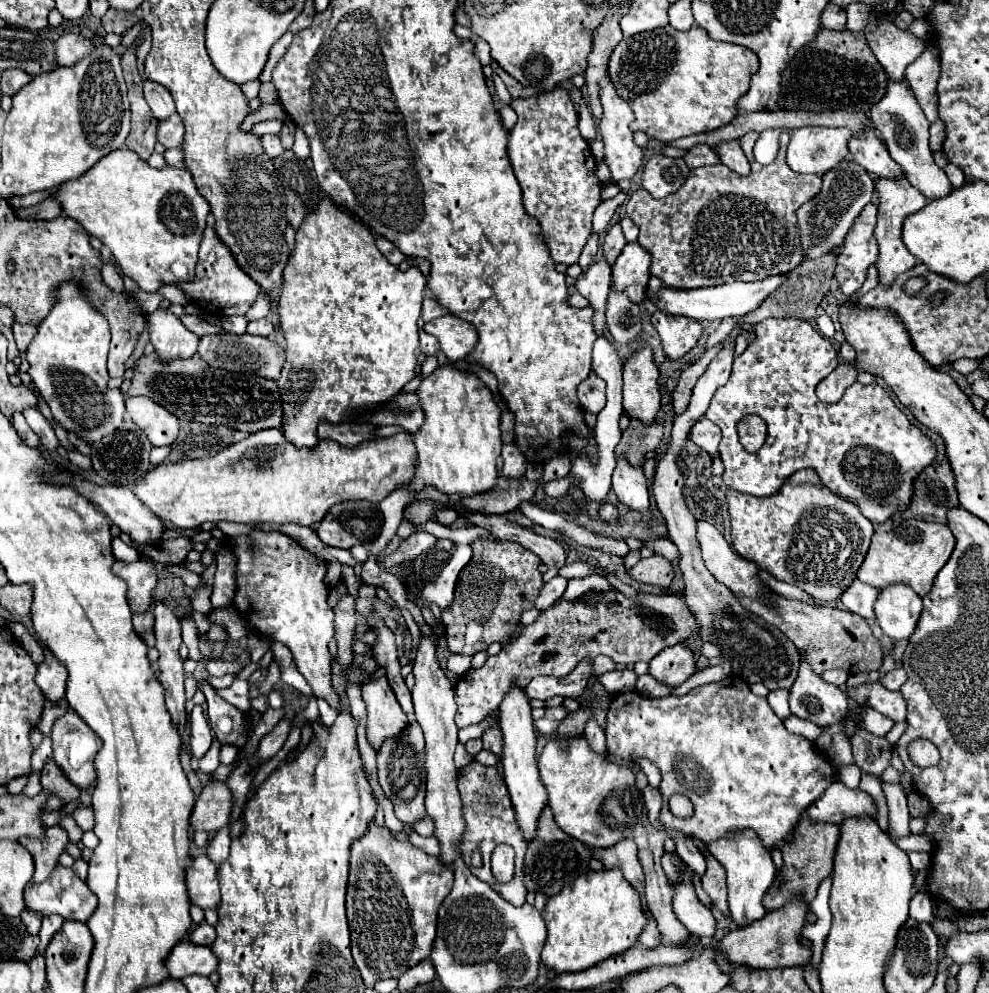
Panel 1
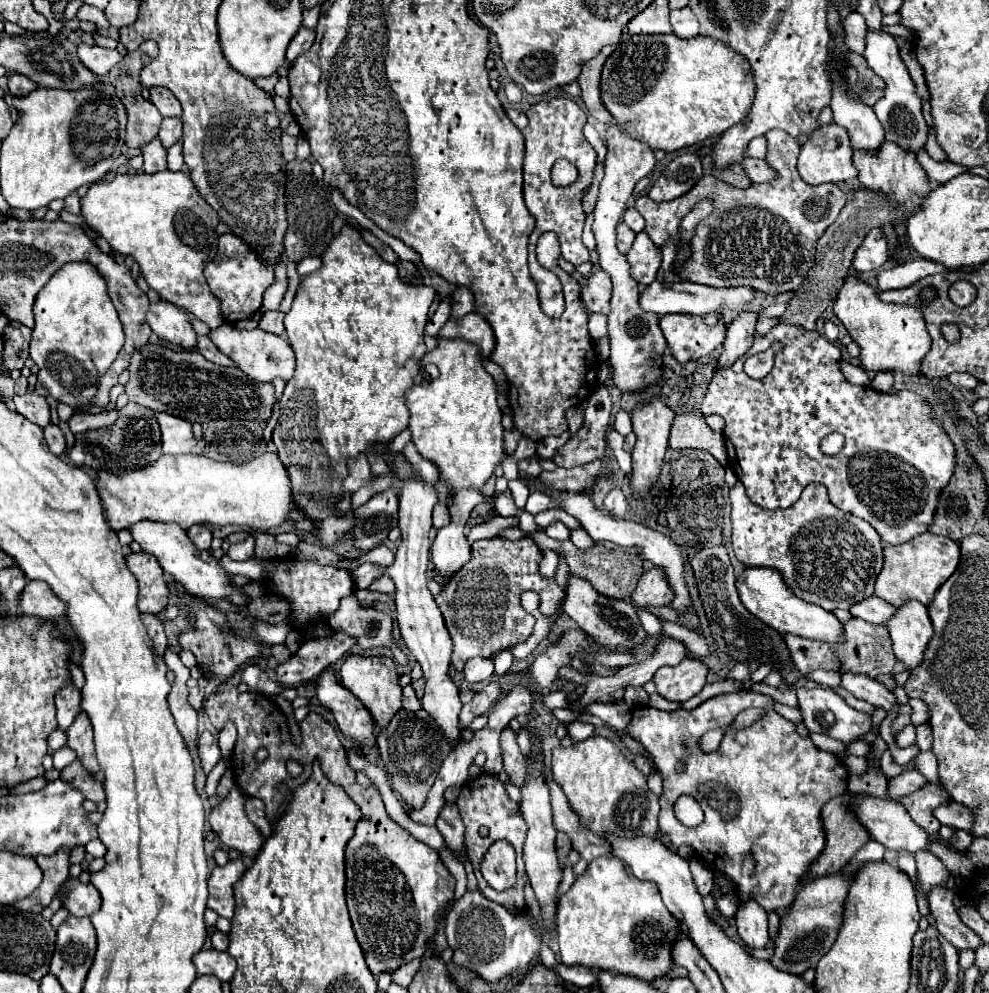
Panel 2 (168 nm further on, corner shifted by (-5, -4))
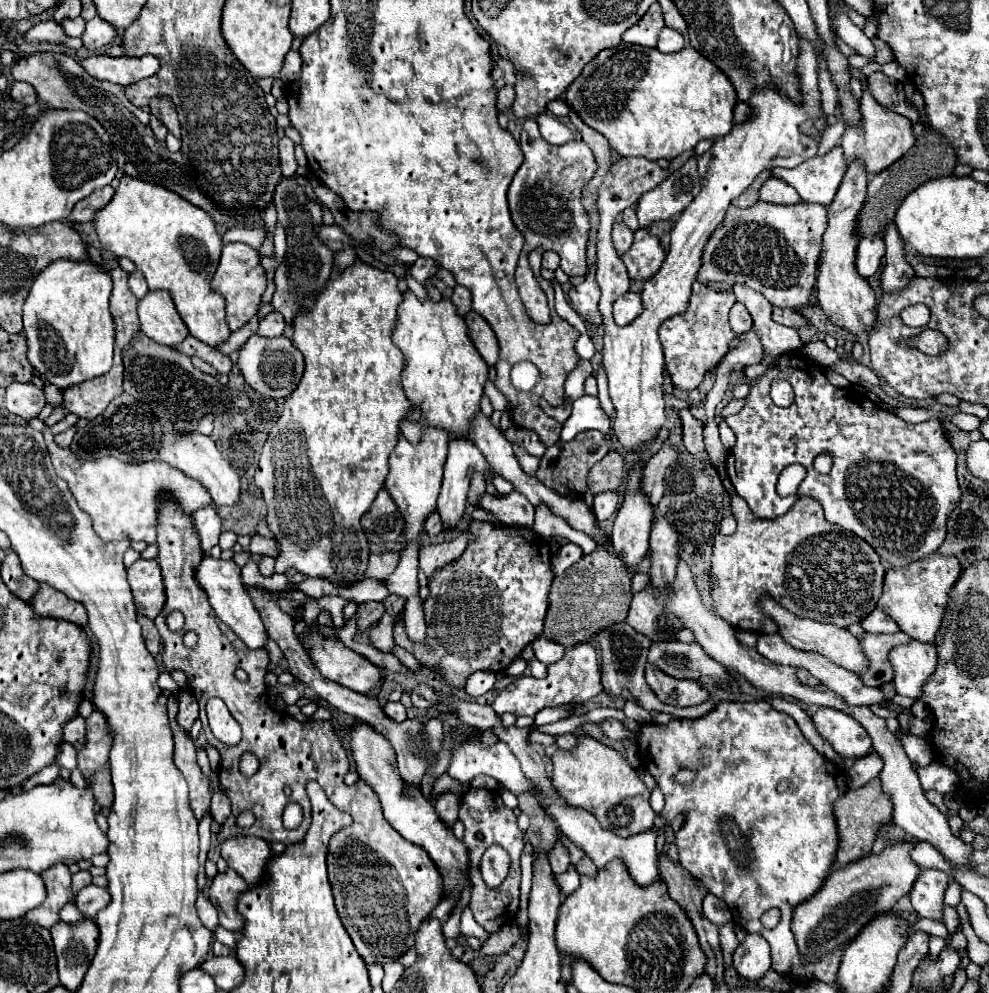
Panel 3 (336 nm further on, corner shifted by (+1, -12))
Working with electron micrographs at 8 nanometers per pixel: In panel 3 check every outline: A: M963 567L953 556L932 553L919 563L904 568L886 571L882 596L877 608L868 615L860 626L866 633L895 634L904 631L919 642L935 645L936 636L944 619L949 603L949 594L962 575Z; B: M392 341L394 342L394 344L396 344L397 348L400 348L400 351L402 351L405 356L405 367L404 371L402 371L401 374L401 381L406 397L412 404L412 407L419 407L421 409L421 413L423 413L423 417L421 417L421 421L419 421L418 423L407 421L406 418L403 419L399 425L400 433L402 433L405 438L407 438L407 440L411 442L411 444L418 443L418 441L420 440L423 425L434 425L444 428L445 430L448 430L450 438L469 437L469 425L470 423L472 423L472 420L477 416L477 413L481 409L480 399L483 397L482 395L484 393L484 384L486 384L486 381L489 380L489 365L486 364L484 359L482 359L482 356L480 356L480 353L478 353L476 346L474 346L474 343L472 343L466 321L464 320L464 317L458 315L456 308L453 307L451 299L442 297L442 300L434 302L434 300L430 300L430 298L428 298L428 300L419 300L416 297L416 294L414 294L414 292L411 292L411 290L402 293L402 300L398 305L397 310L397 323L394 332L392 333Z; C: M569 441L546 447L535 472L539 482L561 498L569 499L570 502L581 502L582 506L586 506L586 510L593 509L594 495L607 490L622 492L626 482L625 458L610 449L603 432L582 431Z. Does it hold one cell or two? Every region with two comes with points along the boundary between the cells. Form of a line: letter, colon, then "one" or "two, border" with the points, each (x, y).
A: two, border (877, 608), (885, 612), (900, 630)
B: one
C: two, border (609, 448), (587, 474), (586, 483), (595, 494)

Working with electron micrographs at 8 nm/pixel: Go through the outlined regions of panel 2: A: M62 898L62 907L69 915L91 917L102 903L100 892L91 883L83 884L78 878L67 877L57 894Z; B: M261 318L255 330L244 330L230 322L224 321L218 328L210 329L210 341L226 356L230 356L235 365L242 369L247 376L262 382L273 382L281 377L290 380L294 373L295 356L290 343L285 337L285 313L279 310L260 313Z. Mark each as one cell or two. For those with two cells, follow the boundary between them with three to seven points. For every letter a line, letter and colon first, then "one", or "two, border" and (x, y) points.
A: one
B: two, border (257, 327), (263, 331), (284, 337)

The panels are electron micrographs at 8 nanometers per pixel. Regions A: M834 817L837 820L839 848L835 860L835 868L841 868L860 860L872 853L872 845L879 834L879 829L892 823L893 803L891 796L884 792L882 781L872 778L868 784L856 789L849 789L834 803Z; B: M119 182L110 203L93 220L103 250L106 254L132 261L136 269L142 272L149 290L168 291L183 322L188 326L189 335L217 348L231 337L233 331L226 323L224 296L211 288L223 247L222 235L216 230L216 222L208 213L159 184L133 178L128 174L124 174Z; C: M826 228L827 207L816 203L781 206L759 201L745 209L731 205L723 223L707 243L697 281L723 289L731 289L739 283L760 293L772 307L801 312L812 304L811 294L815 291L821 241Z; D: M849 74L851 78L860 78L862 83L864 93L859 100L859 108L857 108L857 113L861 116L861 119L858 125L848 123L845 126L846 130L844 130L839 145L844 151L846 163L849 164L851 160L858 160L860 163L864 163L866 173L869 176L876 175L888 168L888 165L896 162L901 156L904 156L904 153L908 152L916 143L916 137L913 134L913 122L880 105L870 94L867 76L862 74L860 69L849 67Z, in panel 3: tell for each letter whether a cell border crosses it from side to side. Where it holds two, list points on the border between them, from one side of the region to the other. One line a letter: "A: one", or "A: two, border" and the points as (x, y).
A: one
B: one
C: one
D: one

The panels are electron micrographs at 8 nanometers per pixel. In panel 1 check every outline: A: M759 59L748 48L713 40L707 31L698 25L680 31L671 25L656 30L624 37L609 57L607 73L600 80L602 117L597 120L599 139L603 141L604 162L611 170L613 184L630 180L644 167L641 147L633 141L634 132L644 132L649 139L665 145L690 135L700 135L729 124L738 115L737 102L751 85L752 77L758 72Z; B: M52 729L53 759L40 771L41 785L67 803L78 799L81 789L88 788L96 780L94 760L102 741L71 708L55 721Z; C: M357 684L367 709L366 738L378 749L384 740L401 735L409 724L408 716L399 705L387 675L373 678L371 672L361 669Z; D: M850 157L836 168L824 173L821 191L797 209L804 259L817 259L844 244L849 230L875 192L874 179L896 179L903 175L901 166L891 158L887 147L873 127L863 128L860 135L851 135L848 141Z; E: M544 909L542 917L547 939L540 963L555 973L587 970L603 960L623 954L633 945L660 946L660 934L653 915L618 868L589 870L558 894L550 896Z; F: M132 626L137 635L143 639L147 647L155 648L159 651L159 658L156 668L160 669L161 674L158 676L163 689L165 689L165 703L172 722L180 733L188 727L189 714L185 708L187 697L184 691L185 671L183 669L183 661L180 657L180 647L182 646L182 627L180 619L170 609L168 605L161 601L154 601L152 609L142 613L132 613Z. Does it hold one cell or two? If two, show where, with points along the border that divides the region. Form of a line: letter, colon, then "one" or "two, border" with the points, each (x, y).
A: two, border (608, 75), (615, 92), (633, 113), (629, 125), (633, 133)
B: two, border (53, 759), (64, 775), (80, 789)
C: one
D: two, border (848, 158), (858, 163), (873, 179)
E: two, border (643, 903), (643, 911), (648, 917), (648, 921), (637, 938), (636, 944)
F: two, border (152, 609), (153, 627), (155, 645)

